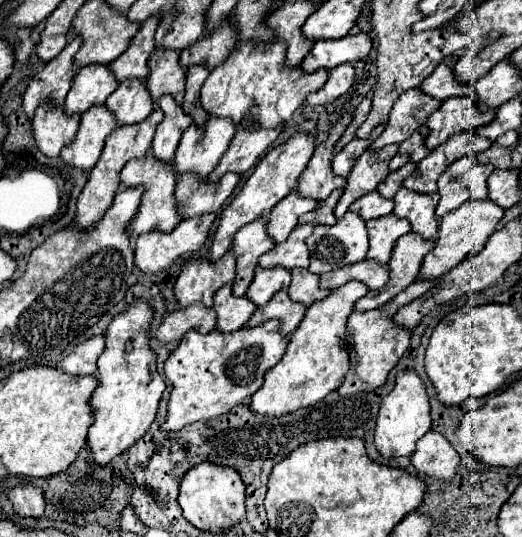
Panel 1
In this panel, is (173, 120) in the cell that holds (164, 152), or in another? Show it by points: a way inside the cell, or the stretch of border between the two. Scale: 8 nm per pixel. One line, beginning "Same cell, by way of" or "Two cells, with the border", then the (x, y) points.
Same cell, by way of (167, 148)

